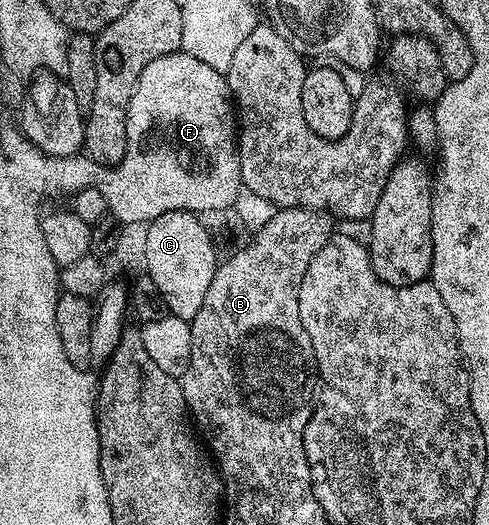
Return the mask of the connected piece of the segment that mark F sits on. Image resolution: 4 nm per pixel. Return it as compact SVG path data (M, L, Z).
M179 50L151 61L137 79L135 93L128 103L127 149L123 161L114 167L103 166L82 153L77 155L77 163L85 163L85 167L77 167L77 175L89 175L89 167L101 171L101 179L93 179L93 183L85 185L100 193L108 214L123 225L148 225L170 211L207 215L213 211L230 210L236 206L238 194L243 190L238 138L236 108L228 78L211 65Z

